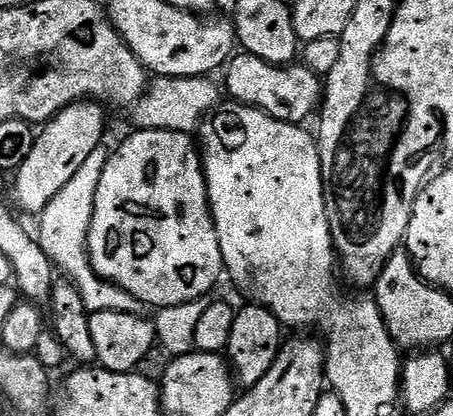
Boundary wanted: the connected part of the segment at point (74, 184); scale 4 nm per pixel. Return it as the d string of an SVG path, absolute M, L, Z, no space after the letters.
M103 144L84 160L84 165L60 192L43 208L40 215L42 223L36 231L36 239L42 246L44 252L50 258L57 269L67 274L67 277L77 287L84 296L84 304L91 314L96 312L124 312L125 314L147 313L148 307L144 302L138 302L124 288L120 288L115 282L109 282L102 278L94 270L94 265L90 262L90 225L94 216L94 205L96 204L96 190L100 188L100 176L104 176L106 161L112 153L111 147Z

